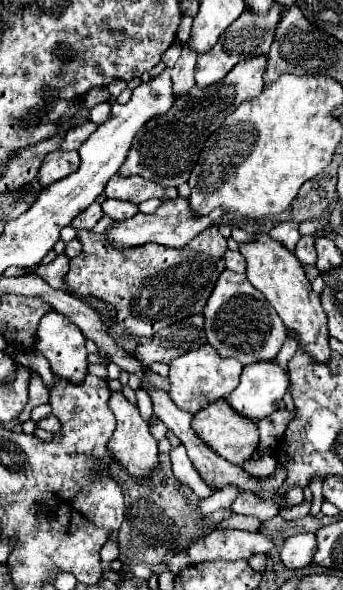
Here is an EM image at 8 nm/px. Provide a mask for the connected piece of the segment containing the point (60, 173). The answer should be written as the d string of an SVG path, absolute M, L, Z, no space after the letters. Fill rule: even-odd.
M55 150L55 152L45 156L37 180L43 186L49 186L49 184L65 178L67 174L75 172L77 166L79 166L79 154L75 150L67 150L67 152L65 150Z

